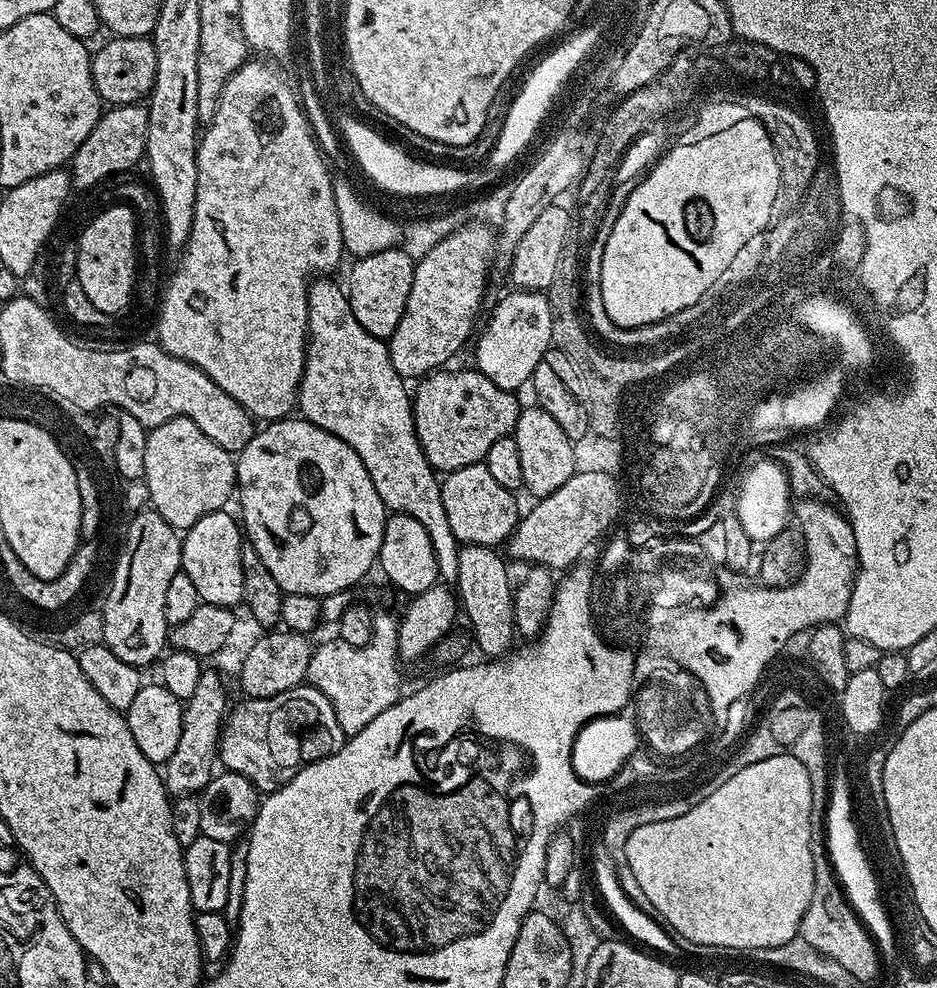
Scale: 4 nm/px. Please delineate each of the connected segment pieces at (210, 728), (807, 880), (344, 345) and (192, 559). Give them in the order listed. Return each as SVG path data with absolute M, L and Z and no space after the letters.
M211 666L205 667L202 678L198 678L194 694L190 694L190 698L183 701L182 730L178 748L162 768L164 788L169 794L199 794L211 782L218 764L220 729L224 726L229 707L227 698L228 692L224 689L223 678Z
M775 756L762 762L754 762L734 778L723 783L718 790L701 795L693 803L686 814L678 814L678 818L666 818L666 822L646 822L630 834L626 842L628 860L632 860L632 868L636 868L636 877L644 884L644 892L652 896L652 904L684 932L684 936L692 936L692 940L704 940L704 944L740 944L746 950L753 948L773 948L797 939L802 914L806 914L806 906L810 906L810 898L814 894L814 858L810 842L810 814L812 813L812 791L810 790L810 774L802 762L793 756Z
M316 278L308 285L308 353L304 359L304 373L302 374L300 395L298 397L298 412L303 419L310 421L314 426L342 438L342 442L346 442L346 446L350 446L350 450L354 450L354 454L358 454L358 458L362 458L362 466L366 466L366 474L370 474L370 478L374 482L374 490L378 490L378 498L382 498L385 509L392 514L414 518L414 522L419 522L426 529L426 534L430 534L430 542L434 546L434 562L438 562L439 579L449 586L455 585L458 578L458 554L462 545L456 539L454 530L450 530L446 510L442 507L441 477L436 469L430 466L430 462L416 437L416 423L412 417L412 396L410 395L409 385L404 377L398 374L398 370L394 370L394 362L390 362L387 343L381 337L362 330L362 322L358 322L358 318L354 318L354 314L348 305L347 291L341 285L339 288L332 281L332 278Z
M221 510L214 514L206 514L206 518L198 518L194 526L190 526L182 536L180 545L180 566L194 581L201 601L205 604L235 609L244 598L242 586L242 528L231 511Z

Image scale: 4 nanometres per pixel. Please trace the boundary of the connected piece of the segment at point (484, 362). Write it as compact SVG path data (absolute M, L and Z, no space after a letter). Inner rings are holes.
M511 290L492 310L488 326L476 346L475 367L494 386L502 386L508 392L516 392L531 381L538 362L553 347L550 302L544 292Z

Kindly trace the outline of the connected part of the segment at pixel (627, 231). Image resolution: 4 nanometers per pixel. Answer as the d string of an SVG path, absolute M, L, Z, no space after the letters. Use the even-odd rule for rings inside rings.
M750 120L747 124L736 125L731 130L725 130L720 136L711 136L701 140L689 139L688 144L676 142L668 149L666 153L647 171L646 175L631 189L633 191L628 196L628 201L619 205L614 219L606 232L606 239L602 244L602 253L598 258L600 284L600 300L602 311L609 321L622 326L623 328L641 328L646 326L647 322L655 316L664 316L665 310L674 310L681 308L682 302L691 302L704 292L707 284L712 284L711 279L714 274L722 267L725 256L730 254L732 246L737 245L741 238L748 233L750 226L755 225L757 219L764 214L764 208L770 206L770 197L777 196L779 182L776 180L776 174L780 171L778 158L772 149L768 148L768 139L765 136L766 126L762 122Z

